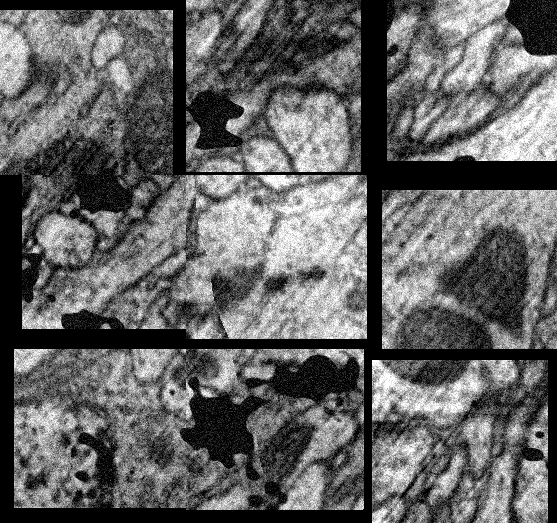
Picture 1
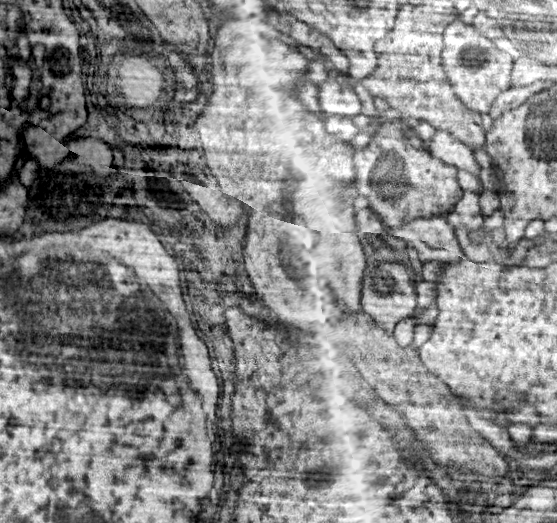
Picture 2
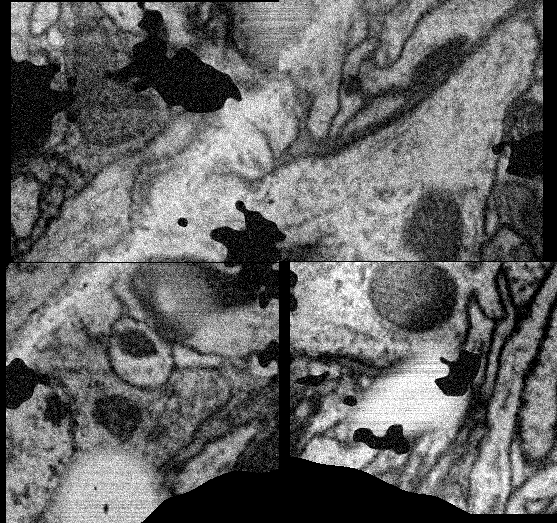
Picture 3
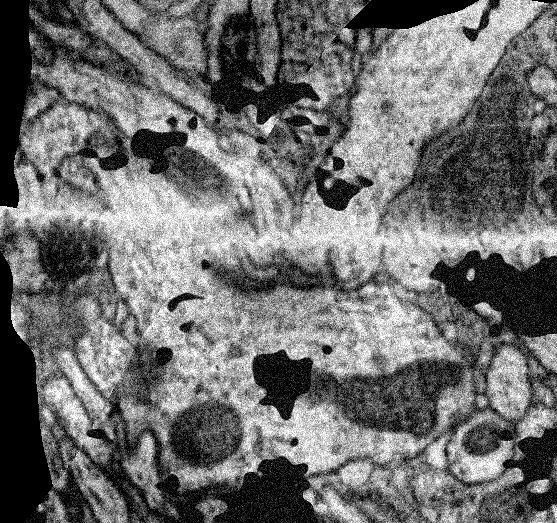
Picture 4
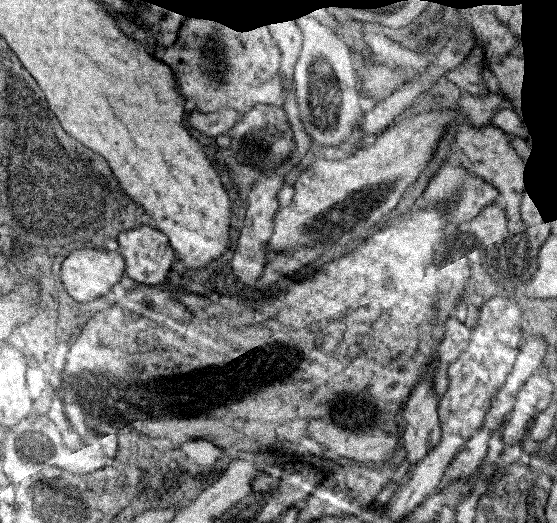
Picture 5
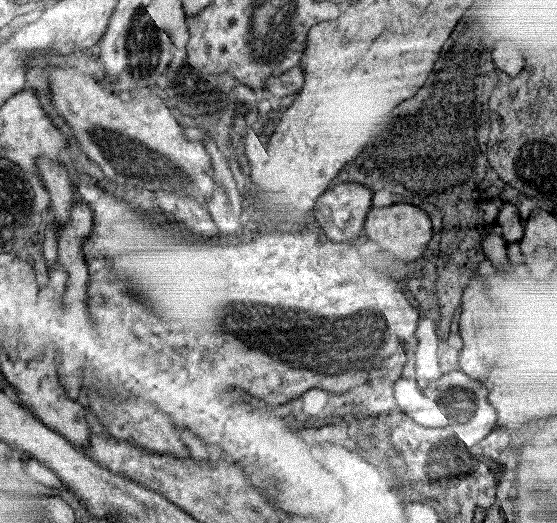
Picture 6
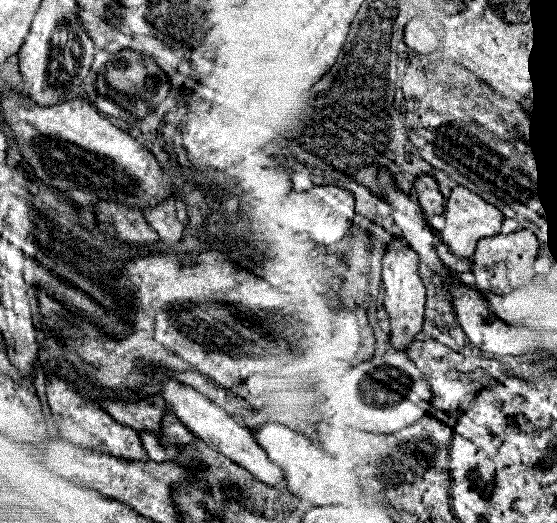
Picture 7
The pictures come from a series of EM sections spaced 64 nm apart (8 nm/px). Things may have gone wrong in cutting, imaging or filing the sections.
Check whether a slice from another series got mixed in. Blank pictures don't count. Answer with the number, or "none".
2

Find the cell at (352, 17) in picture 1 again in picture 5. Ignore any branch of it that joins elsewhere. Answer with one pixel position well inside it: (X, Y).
(216, 125)

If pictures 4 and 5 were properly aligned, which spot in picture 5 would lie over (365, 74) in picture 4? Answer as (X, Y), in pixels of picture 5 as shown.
(161, 79)

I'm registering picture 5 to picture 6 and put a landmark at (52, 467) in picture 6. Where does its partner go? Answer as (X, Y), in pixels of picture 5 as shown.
(439, 522)

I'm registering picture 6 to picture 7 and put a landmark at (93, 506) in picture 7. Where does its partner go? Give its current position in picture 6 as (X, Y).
(123, 492)

